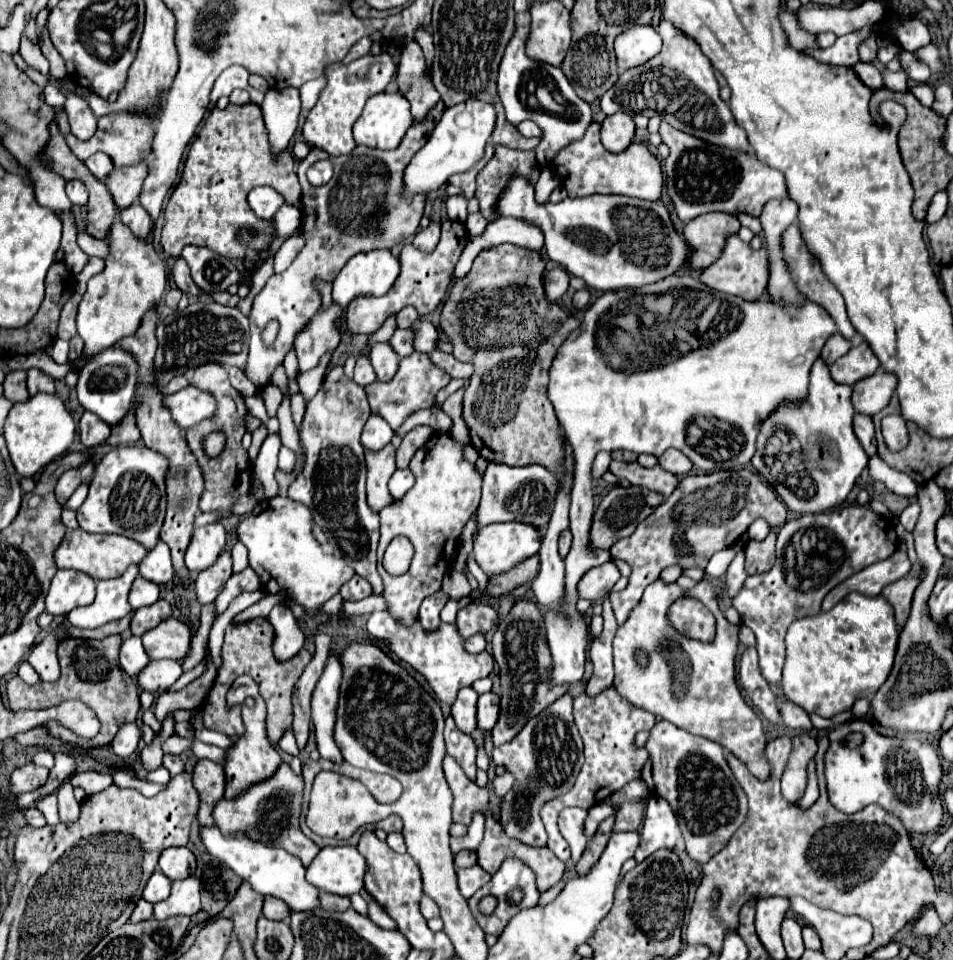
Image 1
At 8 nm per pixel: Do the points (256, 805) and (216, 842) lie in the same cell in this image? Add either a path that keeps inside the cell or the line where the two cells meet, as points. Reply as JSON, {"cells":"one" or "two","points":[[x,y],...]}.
{"cells":"two","points":[[215,826],[224,835],[244,834],[246,837],[250,837],[252,841],[260,842],[268,847],[284,849],[287,852]]}

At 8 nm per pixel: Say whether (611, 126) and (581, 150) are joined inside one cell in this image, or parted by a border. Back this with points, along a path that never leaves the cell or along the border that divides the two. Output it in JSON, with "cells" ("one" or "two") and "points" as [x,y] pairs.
{"cells":"two","points":[[601,123],[600,135],[602,145],[604,145],[604,147],[608,151],[610,151],[610,153],[623,153],[633,143],[633,141]]}

